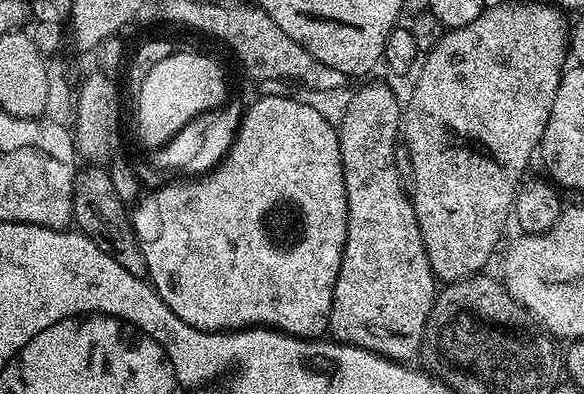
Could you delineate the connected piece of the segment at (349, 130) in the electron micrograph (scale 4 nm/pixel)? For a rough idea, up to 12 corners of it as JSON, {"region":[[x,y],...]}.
{"region":[[399,105],[337,127],[347,238],[329,333],[411,363],[437,278],[394,165]]}

